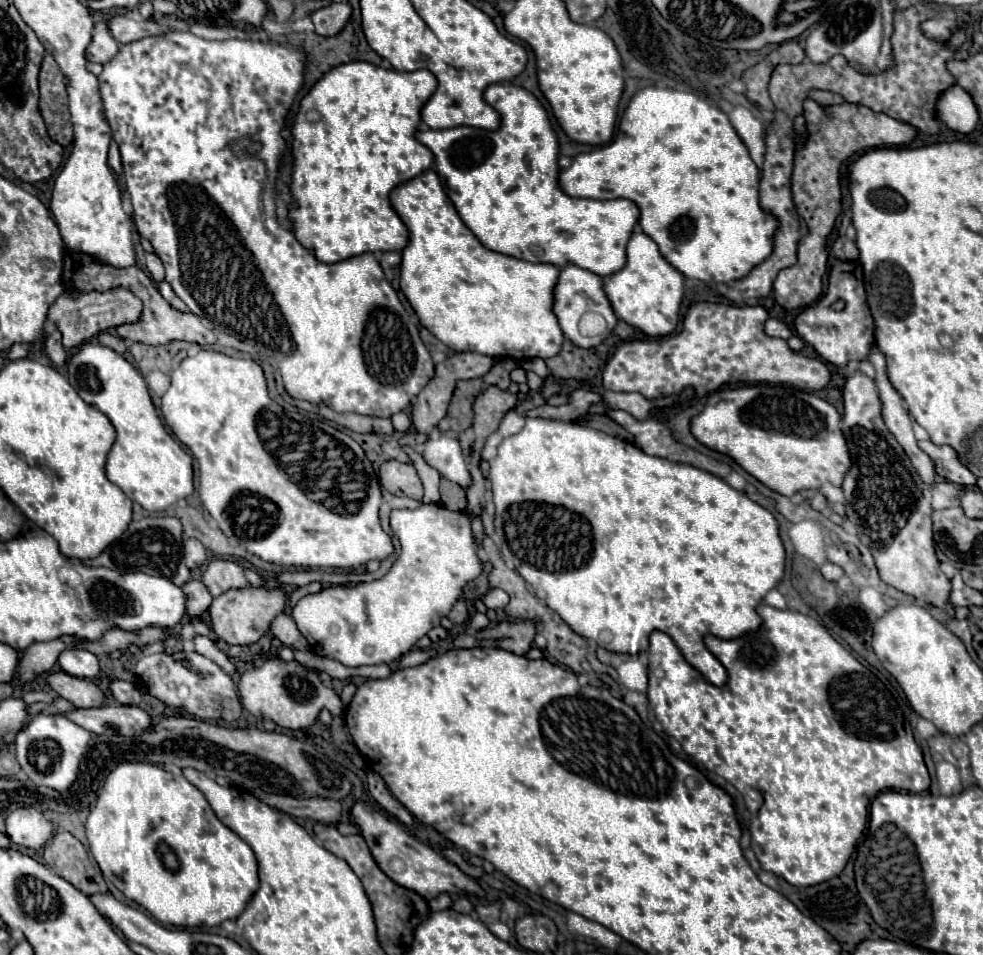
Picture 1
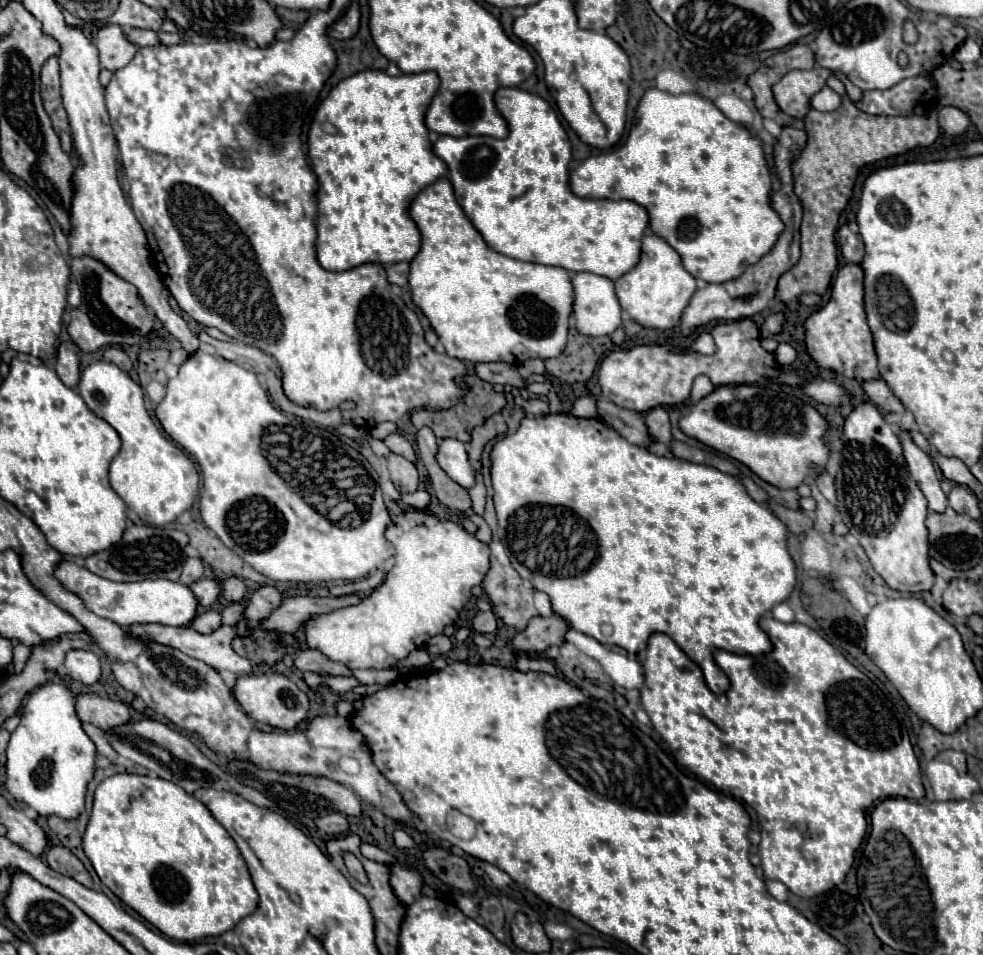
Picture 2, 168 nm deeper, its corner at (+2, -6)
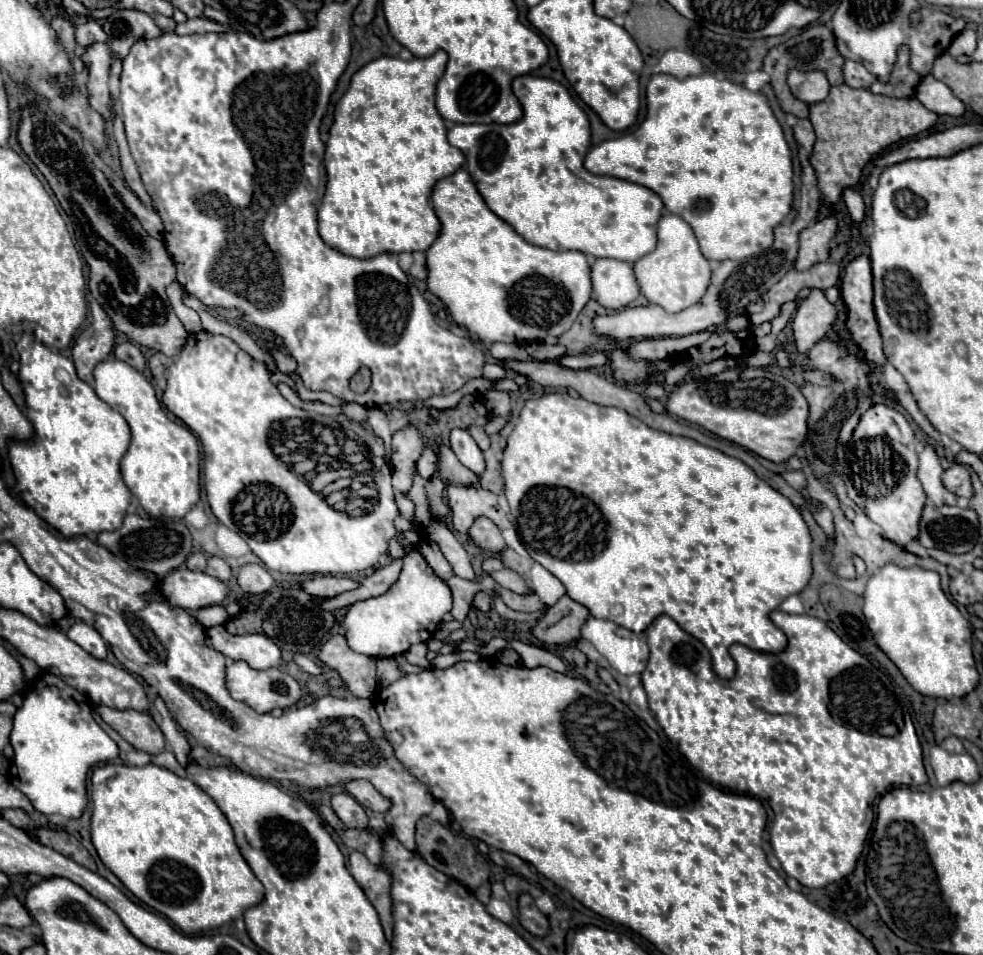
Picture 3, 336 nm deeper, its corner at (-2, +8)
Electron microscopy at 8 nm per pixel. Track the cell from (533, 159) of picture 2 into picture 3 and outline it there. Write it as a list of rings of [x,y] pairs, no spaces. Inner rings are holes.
[[[521,75],[513,81],[513,93],[523,105],[523,119],[511,125],[455,125],[447,137],[463,151],[467,169],[487,201],[489,209],[507,221],[527,243],[551,251],[581,251],[591,257],[613,257],[635,263],[657,247],[657,221],[663,215],[663,201],[651,189],[607,175],[593,175],[583,167],[591,143],[587,113],[579,107],[565,85]]]

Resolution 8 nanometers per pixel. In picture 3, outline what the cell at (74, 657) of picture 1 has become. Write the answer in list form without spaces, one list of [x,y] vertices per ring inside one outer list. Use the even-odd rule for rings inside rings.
[[[77,621],[69,631],[67,637],[73,639],[77,645],[81,645],[87,653],[91,653],[97,659],[105,659],[107,657],[107,645],[103,641],[103,637],[87,623]]]

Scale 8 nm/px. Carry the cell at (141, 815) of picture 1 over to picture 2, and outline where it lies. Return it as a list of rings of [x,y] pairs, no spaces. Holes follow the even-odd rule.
[[[125,773],[107,777],[95,791],[83,851],[101,883],[169,939],[217,937],[257,909],[259,895],[231,835],[199,799],[165,779]],[[145,783],[161,787],[157,801],[155,789],[153,797],[147,795]]]

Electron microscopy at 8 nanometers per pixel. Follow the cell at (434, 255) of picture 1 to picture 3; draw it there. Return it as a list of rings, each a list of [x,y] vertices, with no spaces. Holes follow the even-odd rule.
[[[465,167],[441,179],[433,189],[431,201],[441,221],[441,233],[427,249],[427,285],[447,305],[459,327],[465,327],[471,337],[479,337],[483,345],[497,341],[527,345],[531,341],[561,337],[565,331],[569,331],[593,295],[591,265],[585,253],[551,251],[527,243],[509,223],[505,223],[487,207]]]

